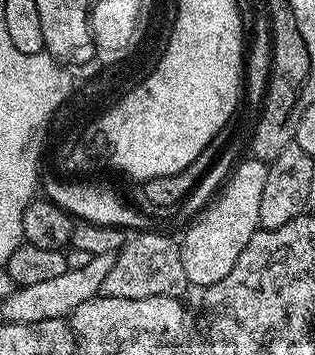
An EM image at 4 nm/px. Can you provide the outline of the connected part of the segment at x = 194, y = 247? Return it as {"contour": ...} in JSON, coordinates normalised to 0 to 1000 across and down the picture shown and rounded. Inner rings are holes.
{"contour":[[[787,439],[778,456],[752,462],[727,487],[717,510],[629,611],[581,651],[578,665],[597,673],[597,704],[610,704],[610,738],[622,738],[622,772],[597,761],[590,777],[613,808],[657,811],[743,755],[768,699],[794,687],[794,665],[825,645],[819,583],[832,575],[832,530],[844,530],[844,496],[854,459],[825,456],[806,439]]]}

